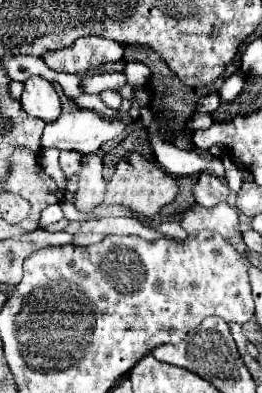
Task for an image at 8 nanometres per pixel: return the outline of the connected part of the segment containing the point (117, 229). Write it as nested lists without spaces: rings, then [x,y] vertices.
[[[103,216],[103,218],[79,220],[79,222],[69,222],[63,218],[61,222],[47,226],[45,230],[51,230],[51,232],[65,230],[67,234],[73,236],[75,244],[79,244],[79,246],[89,246],[95,242],[101,242],[109,234],[137,234],[145,240],[155,240],[155,238],[163,236],[163,234],[155,232],[153,228],[141,224],[135,218],[115,218],[115,216]]]

